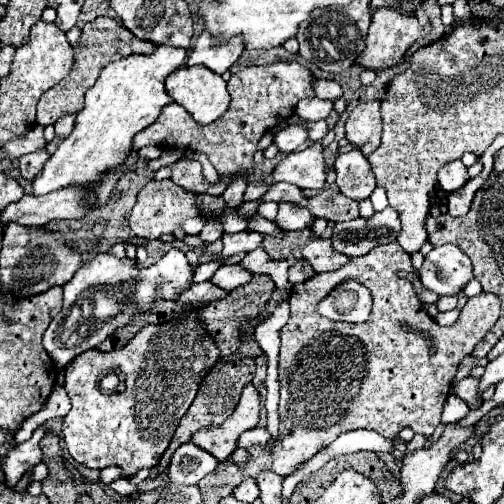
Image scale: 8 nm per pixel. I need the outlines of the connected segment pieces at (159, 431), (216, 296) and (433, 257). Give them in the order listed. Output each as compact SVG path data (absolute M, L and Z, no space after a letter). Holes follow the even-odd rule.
M194 314L190 316L190 326L188 326L188 320L186 320L186 322L166 322L166 324L160 324L160 326L144 326L144 328L142 328L124 348L120 348L120 350L112 350L112 352L92 350L92 352L84 352L84 356L76 356L76 360L72 360L72 362L66 366L66 378L68 378L68 382L64 384L64 388L66 388L66 392L68 392L68 398L70 398L70 404L72 404L70 412L64 416L64 422L62 422L62 436L64 436L64 442L66 442L66 448L68 448L70 456L72 456L76 462L80 462L80 464L84 464L84 466L88 466L88 468L120 466L126 474L134 474L134 472L138 472L138 470L142 470L142 468L152 468L154 464L158 464L160 456L164 454L164 450L168 448L168 444L170 444L170 440L172 440L172 434L174 434L176 426L180 424L182 416L184 416L186 410L190 408L190 404L192 404L192 400L194 400L194 396L196 396L196 392L198 392L198 386L200 386L202 378L204 378L206 372L216 364L218 356L220 356L220 352L218 352L214 340L206 334L206 330L200 326L200 322L196 320ZM114 368L120 368L122 374L126 376L126 390L124 390L122 394L102 394L100 390L96 390L96 384L100 382L100 378L102 378L104 374L114 372Z
M202 282L202 284L192 284L192 288L180 296L180 302L182 302L182 304L198 306L198 304L202 304L202 302L220 300L220 298L224 298L226 294L228 294L226 290L214 286L212 282Z
M456 244L436 246L420 268L420 282L424 288L440 296L458 294L470 278L472 262Z

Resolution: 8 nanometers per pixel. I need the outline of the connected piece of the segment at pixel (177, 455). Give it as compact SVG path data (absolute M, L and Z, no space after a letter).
M188 442L174 452L168 466L168 478L176 484L198 484L206 474L216 468L216 464L218 460L212 454Z

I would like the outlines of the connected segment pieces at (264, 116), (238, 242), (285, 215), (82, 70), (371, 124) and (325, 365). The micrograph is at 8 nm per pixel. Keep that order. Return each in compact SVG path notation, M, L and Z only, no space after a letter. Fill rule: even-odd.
M278 62L270 68L264 66L246 66L240 72L232 74L228 80L228 92L232 96L230 108L212 124L196 124L192 116L176 102L168 104L154 124L138 132L132 140L132 150L138 152L150 144L168 144L162 148L180 150L180 152L202 152L210 158L212 166L222 178L238 178L252 174L254 152L258 150L260 138L268 128L286 124L294 114L296 102L308 96L314 96L312 90L312 72L298 62Z
M236 232L236 234L228 234L228 238L222 238L224 240L224 250L222 250L222 256L228 258L228 256L236 256L240 252L250 252L254 248L258 248L262 244L262 234L258 232Z
M280 202L280 210L274 224L280 226L282 230L304 230L310 224L310 220L312 220L312 214L306 208Z
M98 16L96 20L88 22L82 28L82 36L80 36L78 44L72 46L74 64L70 68L68 78L60 80L60 84L56 84L54 88L50 88L48 92L42 94L42 98L38 102L36 122L40 126L48 126L48 124L54 124L64 114L76 114L78 110L84 108L84 92L96 82L100 70L108 62L114 62L114 60L118 60L120 56L126 56L126 54L150 54L154 48L156 46L152 42L138 40L136 36L132 36L132 32L128 32L128 28L124 28L118 20L114 20L110 16Z
M366 100L360 102L346 120L346 138L350 144L356 144L364 156L368 156L378 144L382 134L382 116L380 102Z
M391 242L374 248L366 256L354 258L352 264L346 264L338 272L314 274L312 278L292 286L290 320L280 330L280 436L270 454L264 452L264 446L250 448L254 460L244 464L244 476L256 478L258 472L266 468L274 470L280 476L288 476L300 462L312 458L320 448L328 446L342 432L350 432L356 428L374 430L386 438L396 436L406 426L414 428L414 432L424 436L434 434L436 426L440 424L442 406L448 398L458 364L466 354L474 350L480 340L484 340L486 332L490 332L490 328L496 324L500 316L500 298L492 296L490 292L482 292L466 302L464 312L460 314L456 324L440 326L422 308L412 280L398 276L398 272L418 274L418 270L412 268L410 256L396 242ZM344 280L358 280L366 284L372 292L374 308L364 324L332 322L316 314L318 300L322 300L332 288L336 288ZM430 344L438 348L434 356L428 354Z

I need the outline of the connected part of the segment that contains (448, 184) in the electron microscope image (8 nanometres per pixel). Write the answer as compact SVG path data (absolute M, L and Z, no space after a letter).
M454 160L446 166L442 166L440 172L438 172L438 184L446 192L456 192L466 182L468 182L468 172L466 172L466 166L460 160Z

